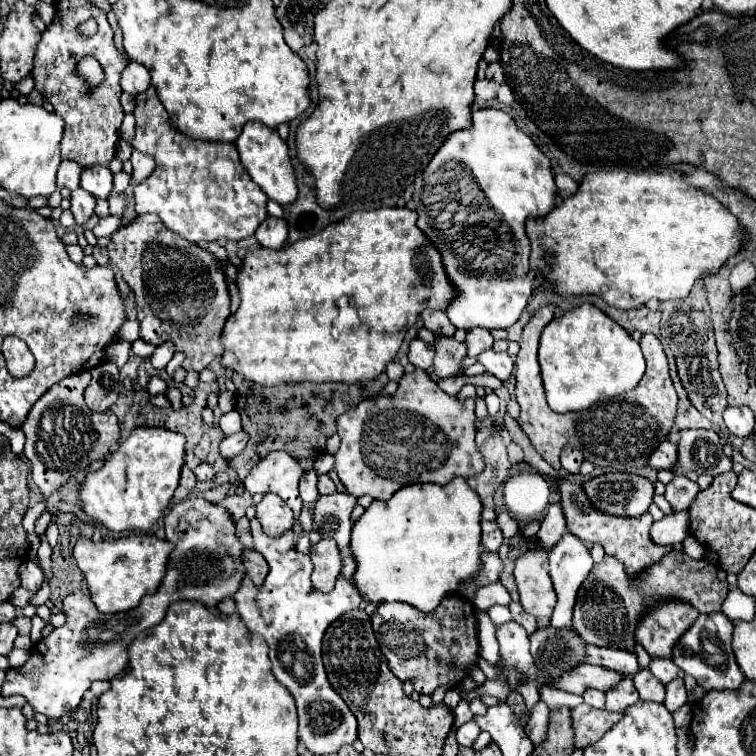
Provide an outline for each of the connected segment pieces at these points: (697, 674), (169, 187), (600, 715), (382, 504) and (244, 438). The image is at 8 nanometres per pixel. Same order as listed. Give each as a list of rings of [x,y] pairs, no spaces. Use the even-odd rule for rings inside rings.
[[[719,611],[719,613],[701,613],[697,621],[679,637],[673,647],[673,663],[683,669],[683,673],[693,675],[697,683],[705,689],[735,689],[745,679],[739,665],[735,663],[735,655],[731,649],[731,635],[733,623]]]
[[[153,85],[137,95],[133,115],[137,125],[131,143],[137,151],[155,159],[153,173],[133,189],[137,215],[155,213],[167,229],[193,243],[217,241],[219,237],[241,241],[255,235],[257,227],[267,217],[267,195],[243,169],[233,143],[195,141],[177,133]]]
[[[581,703],[573,709],[573,727],[575,727],[575,745],[589,747],[599,741],[617,721],[621,721],[623,713],[613,713],[607,709],[595,709],[587,703]]]
[[[453,477],[447,485],[417,483],[405,485],[389,501],[375,499],[351,531],[351,551],[357,557],[355,583],[369,601],[403,601],[423,609],[437,609],[447,593],[457,593],[459,583],[471,579],[479,569],[481,545],[481,501],[463,477]]]
[[[239,431],[239,433],[233,433],[233,435],[225,437],[221,441],[221,455],[223,455],[223,459],[229,459],[229,457],[241,453],[245,449],[247,441],[249,441],[249,435],[245,431]]]

